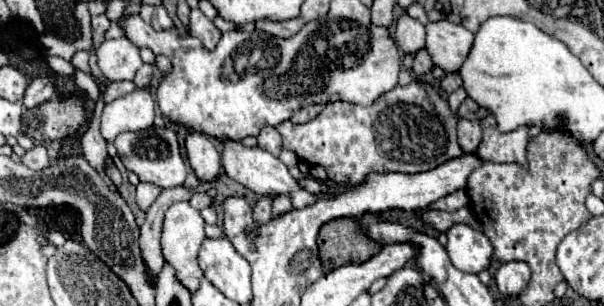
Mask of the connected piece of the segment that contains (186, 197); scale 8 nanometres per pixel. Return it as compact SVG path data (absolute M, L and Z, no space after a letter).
M184 185L170 187L170 189L164 189L160 197L152 203L152 207L146 211L146 221L140 227L140 253L144 257L146 273L152 285L156 285L156 277L164 265L164 257L160 249L164 211L176 201L190 201L190 197L192 197L192 189L186 189Z

